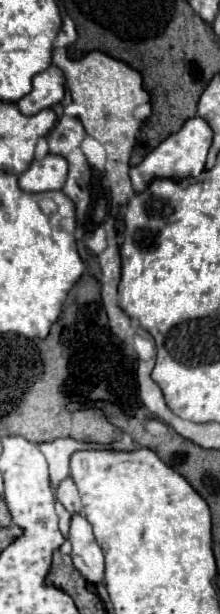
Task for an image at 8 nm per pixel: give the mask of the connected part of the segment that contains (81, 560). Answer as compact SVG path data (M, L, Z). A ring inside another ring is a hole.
M75 514L71 518L69 540L73 544L73 566L91 584L103 584L103 552L93 538L93 530L85 516Z

